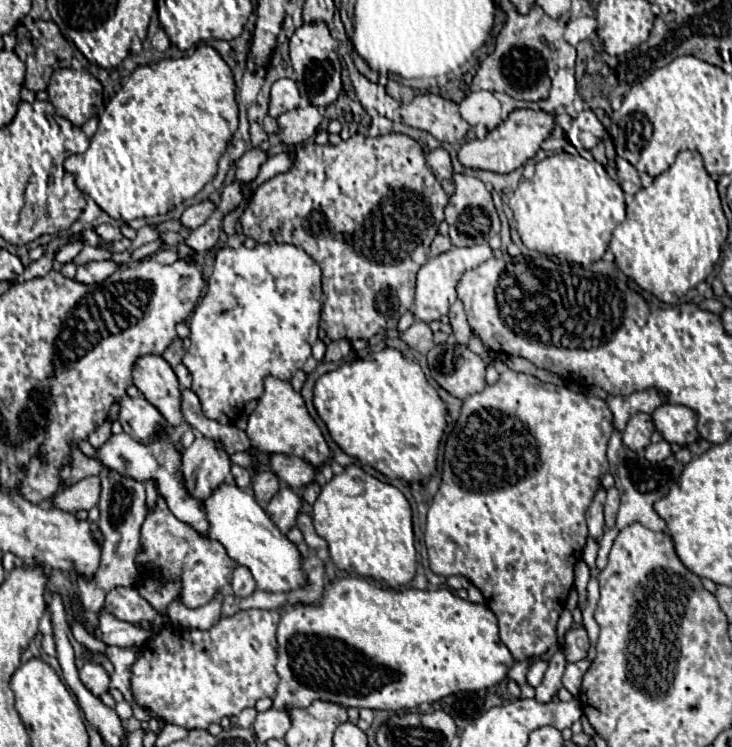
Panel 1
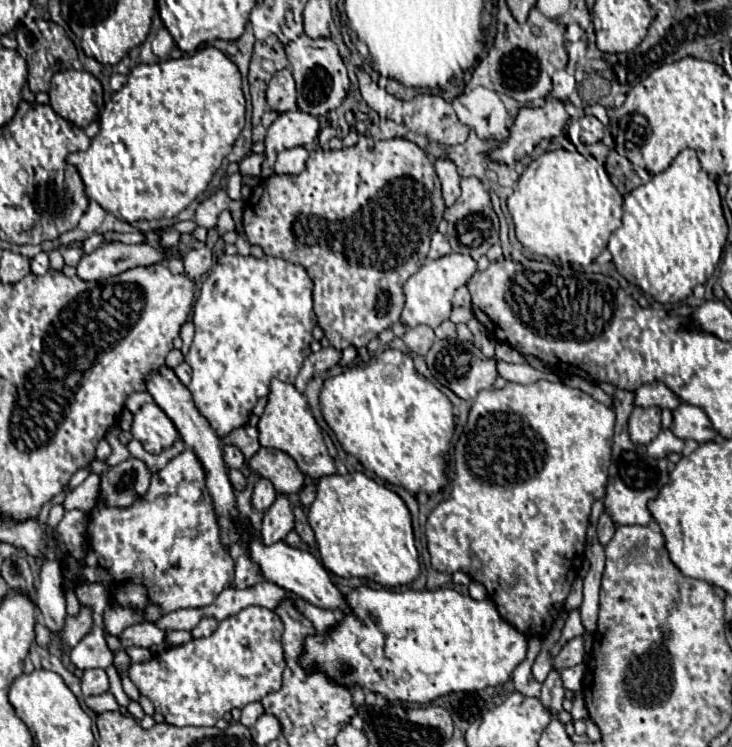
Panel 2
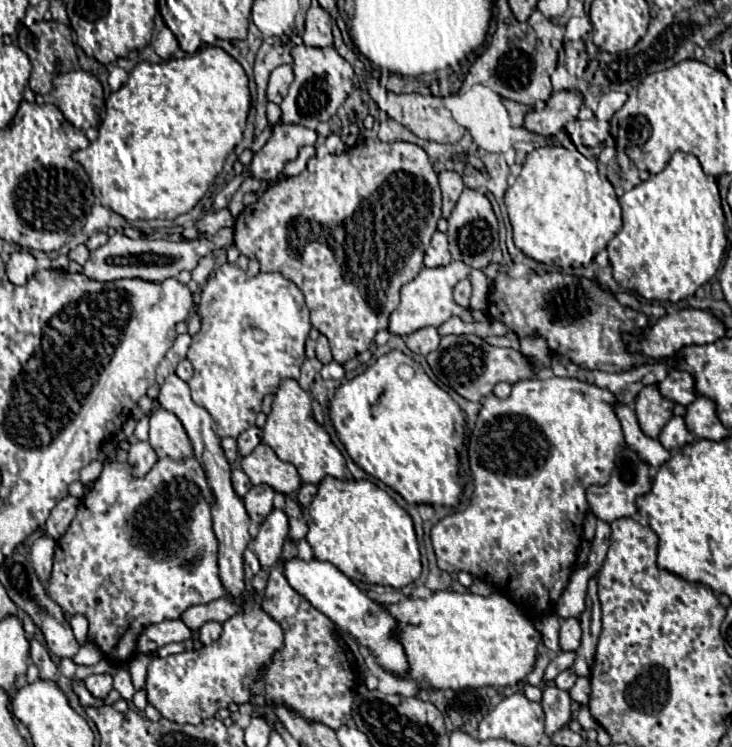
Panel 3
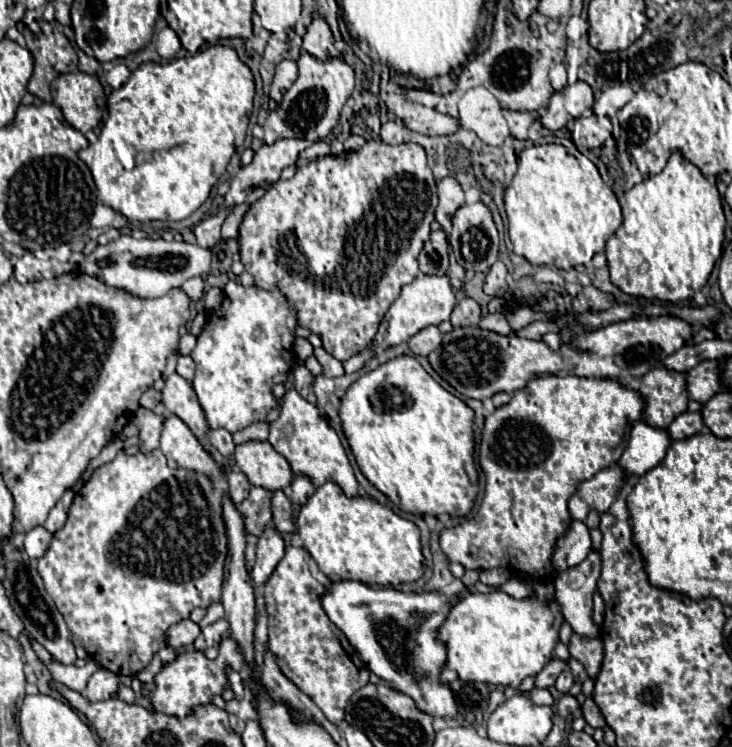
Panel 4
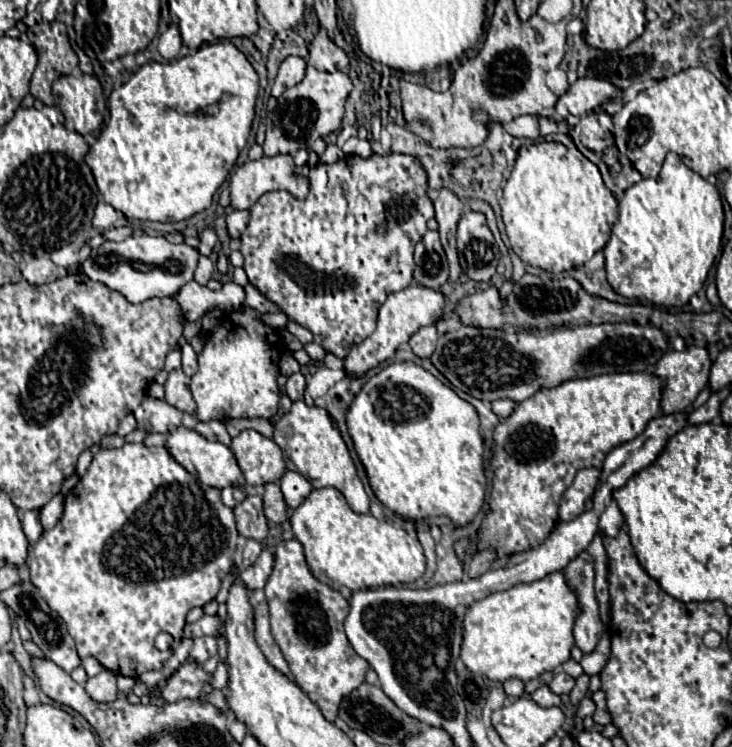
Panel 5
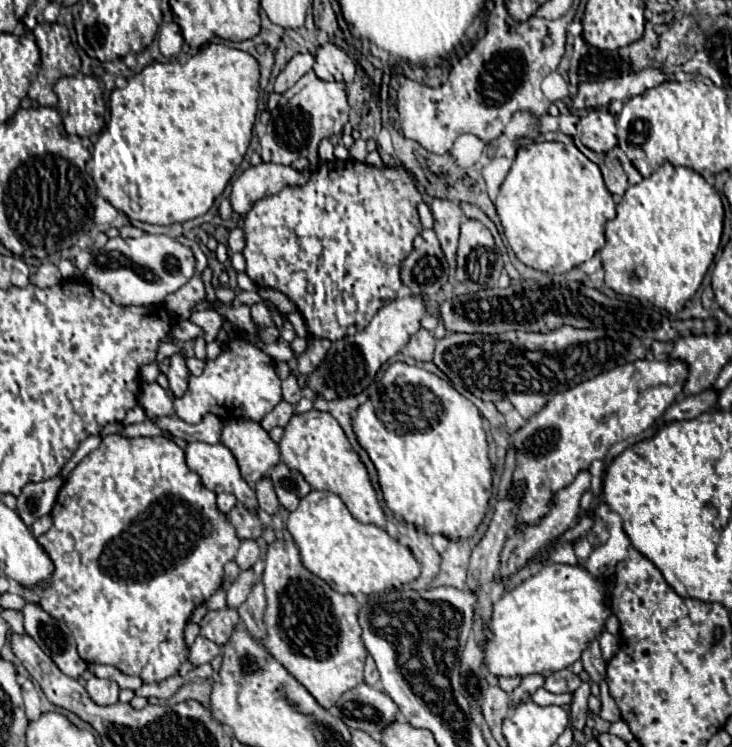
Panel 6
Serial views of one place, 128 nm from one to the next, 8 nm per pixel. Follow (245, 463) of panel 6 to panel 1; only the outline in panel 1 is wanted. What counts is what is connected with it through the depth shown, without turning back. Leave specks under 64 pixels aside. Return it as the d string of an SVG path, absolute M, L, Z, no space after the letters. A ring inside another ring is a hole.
M270 454L268 466L276 472L278 480L284 480L290 488L302 488L310 484L316 476L316 470L298 456L288 454Z

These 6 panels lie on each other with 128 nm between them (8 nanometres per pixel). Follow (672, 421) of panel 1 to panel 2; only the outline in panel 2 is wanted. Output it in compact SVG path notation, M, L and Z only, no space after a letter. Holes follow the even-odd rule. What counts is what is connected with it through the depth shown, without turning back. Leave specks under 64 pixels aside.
M680 404L674 412L672 432L682 440L696 440L696 442L708 442L716 438L716 430L712 428L712 422L708 420L708 414L692 404Z

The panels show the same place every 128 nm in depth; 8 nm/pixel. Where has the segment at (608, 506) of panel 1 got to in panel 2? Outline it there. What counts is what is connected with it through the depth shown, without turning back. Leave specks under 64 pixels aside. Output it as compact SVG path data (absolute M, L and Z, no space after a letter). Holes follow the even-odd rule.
M602 512L600 520L598 520L596 530L598 530L598 540L600 540L600 544L602 544L602 546L606 546L606 544L612 540L612 536L614 536L616 524L612 522L612 518L610 518L606 512Z

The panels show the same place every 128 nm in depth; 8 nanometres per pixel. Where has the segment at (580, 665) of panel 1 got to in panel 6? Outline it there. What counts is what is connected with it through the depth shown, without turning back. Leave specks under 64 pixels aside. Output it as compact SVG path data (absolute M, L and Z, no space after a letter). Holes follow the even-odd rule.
M564 668L564 670L548 674L544 688L552 694L564 694L564 692L574 692L580 684L582 684L582 680L570 668Z

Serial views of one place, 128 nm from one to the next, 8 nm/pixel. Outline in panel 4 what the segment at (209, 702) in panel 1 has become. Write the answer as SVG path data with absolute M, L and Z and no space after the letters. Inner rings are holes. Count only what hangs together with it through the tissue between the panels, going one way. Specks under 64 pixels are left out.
M224 636L224 640L220 642L220 654L216 660L208 660L202 652L196 652L196 650L180 654L174 662L166 664L162 668L162 672L156 674L156 678L154 678L154 682L156 682L156 690L152 692L154 710L182 718L182 716L190 714L194 706L212 702L212 698L216 694L222 694L222 688L226 684L226 670L224 670L226 664L230 664L238 672L246 670L244 656L240 654L236 642L230 636Z

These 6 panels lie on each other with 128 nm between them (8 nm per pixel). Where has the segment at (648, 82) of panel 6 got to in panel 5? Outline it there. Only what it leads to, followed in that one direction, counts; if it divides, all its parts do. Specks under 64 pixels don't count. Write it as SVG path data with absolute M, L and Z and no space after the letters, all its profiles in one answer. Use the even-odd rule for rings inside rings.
M578 78L568 88L568 92L558 98L554 120L556 122L564 120L568 115L582 116L586 112L600 108L604 102L614 100L614 98L622 98L622 96L624 96L624 92L606 80Z

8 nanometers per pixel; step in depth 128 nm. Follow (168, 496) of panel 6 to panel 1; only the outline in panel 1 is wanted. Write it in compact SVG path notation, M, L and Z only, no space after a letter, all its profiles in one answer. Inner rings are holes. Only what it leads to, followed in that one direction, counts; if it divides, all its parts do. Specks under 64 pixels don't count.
M196 432L196 440L182 454L180 478L190 496L204 502L230 474L230 458L214 440ZM158 496L154 508L148 510L140 528L140 552L136 556L136 564L142 570L140 578L158 578L162 584L178 582L178 600L188 608L200 608L214 600L224 588L228 588L236 566L218 540L200 536L200 532L196 532L190 524L176 520L162 496Z

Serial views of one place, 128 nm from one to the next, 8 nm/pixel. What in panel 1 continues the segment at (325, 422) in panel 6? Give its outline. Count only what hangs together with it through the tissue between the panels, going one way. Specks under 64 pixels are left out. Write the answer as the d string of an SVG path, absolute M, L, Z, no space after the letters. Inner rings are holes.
M268 376L264 380L264 394L260 396L256 410L248 418L246 434L250 436L252 446L260 454L292 454L306 460L314 468L320 468L330 458L330 448L318 424L308 414L300 392L294 392L290 382L282 382L274 376Z

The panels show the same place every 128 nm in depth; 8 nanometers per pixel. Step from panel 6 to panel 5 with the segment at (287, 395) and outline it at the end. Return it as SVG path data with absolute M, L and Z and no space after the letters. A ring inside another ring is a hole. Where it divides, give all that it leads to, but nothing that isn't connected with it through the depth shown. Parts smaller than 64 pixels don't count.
M296 372L296 374L288 376L288 382L286 382L286 394L288 394L290 400L302 400L304 388L306 388L306 380L304 380L302 372Z

